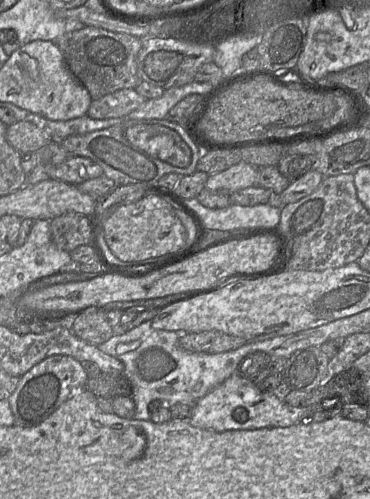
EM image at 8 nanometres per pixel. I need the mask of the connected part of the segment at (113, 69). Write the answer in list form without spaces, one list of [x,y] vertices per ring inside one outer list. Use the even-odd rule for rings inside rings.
[[[84,26],[57,37],[53,42],[61,51],[71,73],[85,86],[92,100],[120,89],[135,89],[141,81],[137,71],[137,56],[142,42],[135,36]]]

